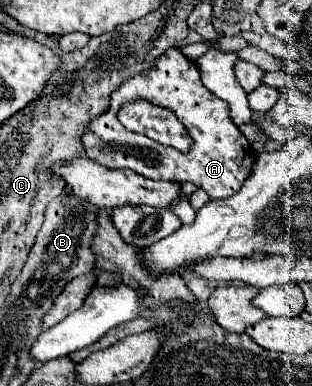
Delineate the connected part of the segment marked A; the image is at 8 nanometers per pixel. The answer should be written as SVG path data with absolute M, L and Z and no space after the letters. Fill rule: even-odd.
M175 47L155 59L155 67L151 67L151 71L143 71L143 75L135 75L135 79L127 79L127 83L123 83L119 91L111 93L111 109L107 109L105 115L97 115L95 119L91 119L91 123L87 123L87 131L83 133L83 153L103 167L131 169L147 179L173 183L191 181L201 187L211 199L227 199L235 195L253 167L251 161L255 163L255 151L251 149L245 135L231 121L229 105L207 91L207 87L203 87L197 65ZM137 97L167 107L177 115L177 119L187 127L193 137L193 147L189 153L159 145L145 135L127 131L119 123L119 107Z

